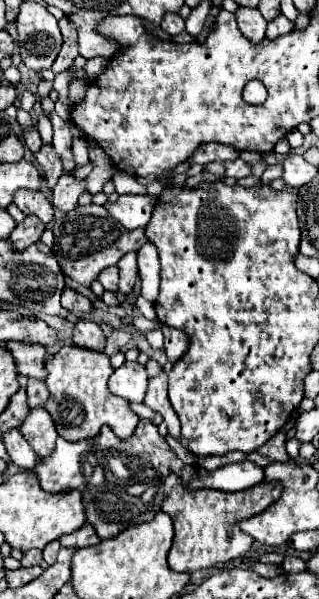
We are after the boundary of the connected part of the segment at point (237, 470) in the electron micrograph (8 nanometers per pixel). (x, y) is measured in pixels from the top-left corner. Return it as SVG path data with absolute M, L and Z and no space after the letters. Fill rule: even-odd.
M140 419L134 435L128 439L116 437L108 425L104 425L96 437L80 439L76 443L58 437L52 455L38 459L34 467L44 491L62 493L68 489L78 489L82 493L88 523L96 529L100 539L108 539L130 525L150 521L162 507L158 487L164 483L170 471L180 475L182 483L190 489L198 489L198 485L210 485L208 489L214 487L220 491L242 491L264 479L264 469L248 461L224 465L214 473L198 465L194 467L182 463L166 439L158 433L158 427L148 419Z

